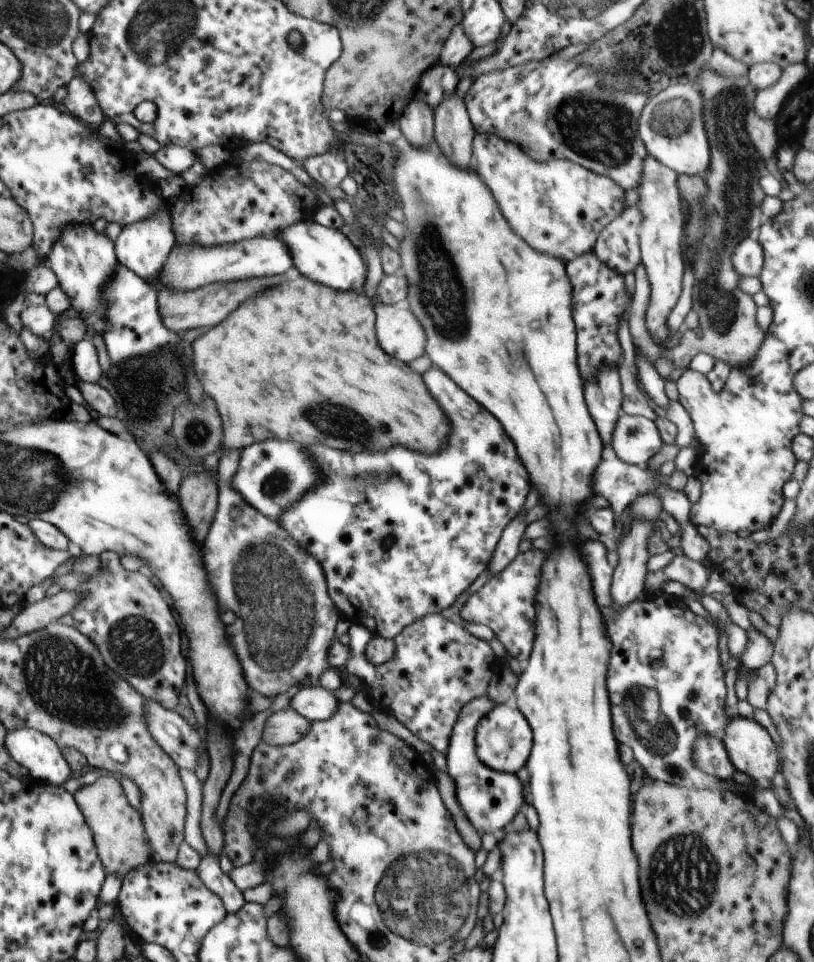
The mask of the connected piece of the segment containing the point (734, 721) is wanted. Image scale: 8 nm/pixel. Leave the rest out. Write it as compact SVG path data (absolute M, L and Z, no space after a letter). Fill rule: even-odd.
M740 714L732 716L725 726L725 734L722 742L732 764L738 771L748 774L755 781L760 780L760 778L773 780L774 775L778 772L778 768L781 765L779 746L774 743L768 730L753 718L743 717Z

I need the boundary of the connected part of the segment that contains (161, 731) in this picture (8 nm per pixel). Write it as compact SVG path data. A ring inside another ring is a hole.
M156 701L145 702L145 721L152 738L160 745L160 748L164 749L164 752L168 753L168 756L172 757L172 760L179 768L194 771L196 762L198 762L196 754L200 750L200 736L198 736L198 732L180 714L165 709Z

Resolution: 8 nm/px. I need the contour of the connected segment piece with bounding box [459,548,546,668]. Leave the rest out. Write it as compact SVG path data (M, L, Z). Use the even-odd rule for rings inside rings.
M533 548L518 553L514 560L498 574L491 576L460 609L460 616L469 623L486 625L505 646L508 654L514 656L524 668L530 656L530 644L536 622L535 596L539 587L540 568L546 554Z

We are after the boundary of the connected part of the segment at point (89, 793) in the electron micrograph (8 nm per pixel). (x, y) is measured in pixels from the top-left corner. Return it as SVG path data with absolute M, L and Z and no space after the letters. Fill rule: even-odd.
M112 776L97 778L93 784L80 788L74 798L92 831L98 856L107 875L120 877L120 883L130 871L155 859L140 811L128 802L120 781Z

